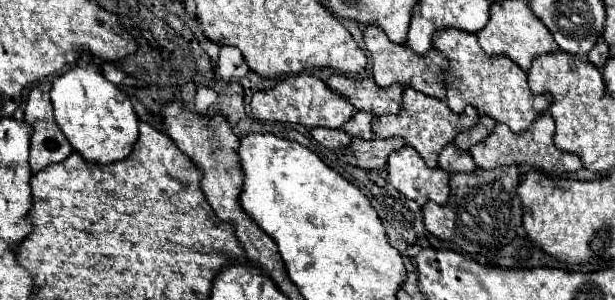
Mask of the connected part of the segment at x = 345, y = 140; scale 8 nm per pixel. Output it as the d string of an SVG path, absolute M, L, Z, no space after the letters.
M313 128L311 136L325 148L333 150L333 148L343 148L349 146L351 136L345 134L343 130L331 130L331 128Z

